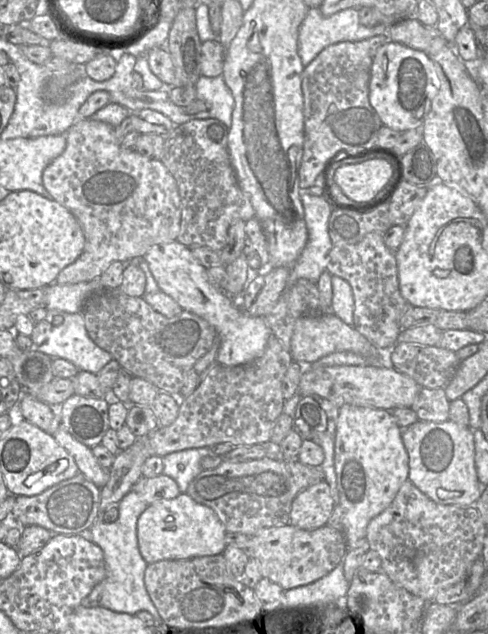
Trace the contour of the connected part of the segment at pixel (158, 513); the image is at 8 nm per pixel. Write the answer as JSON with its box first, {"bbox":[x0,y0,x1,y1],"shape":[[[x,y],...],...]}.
{"bbox":[137,492,226,563],"shape":[[[186,492],[147,506],[137,521],[138,548],[146,563],[223,554],[226,529],[216,513],[197,503]]]}

